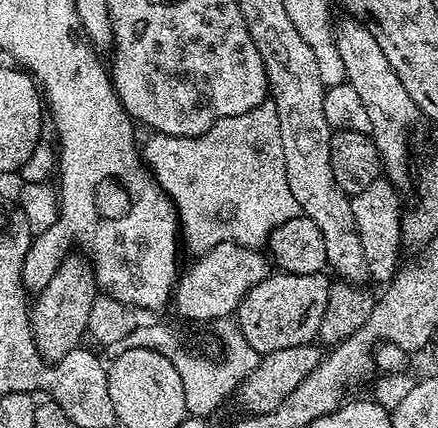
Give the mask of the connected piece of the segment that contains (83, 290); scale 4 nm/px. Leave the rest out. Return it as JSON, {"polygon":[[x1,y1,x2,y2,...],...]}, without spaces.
{"polygon":[[74,255,67,256,60,263,56,275,47,286,44,286,33,298,30,314,30,331,34,337,34,346,38,348,38,356,43,362,53,363,64,359,68,351,79,348,83,344,82,337,87,336,89,311,96,298,96,282,94,270,89,260,82,261]]}

